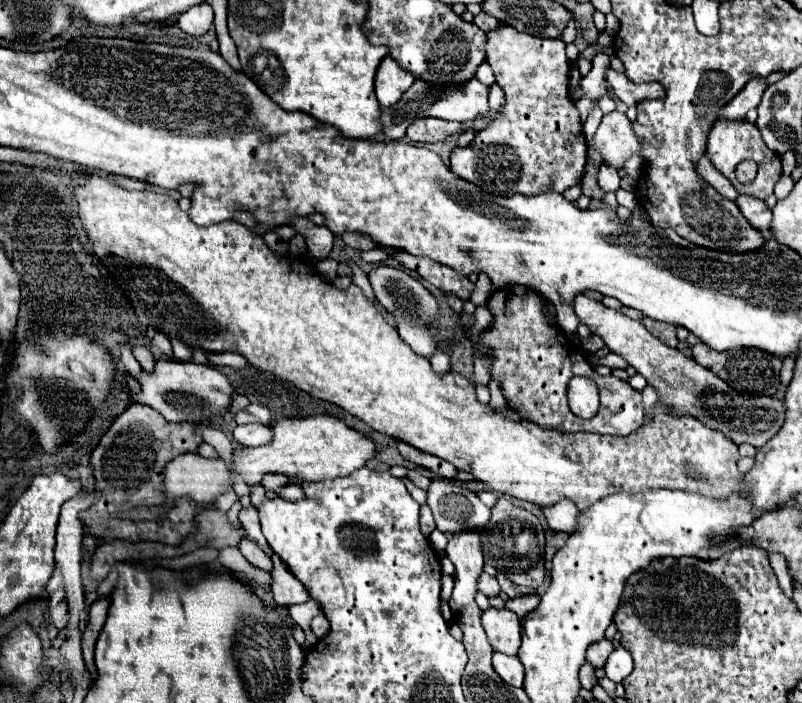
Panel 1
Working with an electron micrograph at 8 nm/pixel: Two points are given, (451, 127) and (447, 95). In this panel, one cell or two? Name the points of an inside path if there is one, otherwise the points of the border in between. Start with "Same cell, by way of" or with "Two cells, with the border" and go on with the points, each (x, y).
Two cells, with the border (406, 138), (408, 126), (420, 118), (434, 117), (461, 123)

